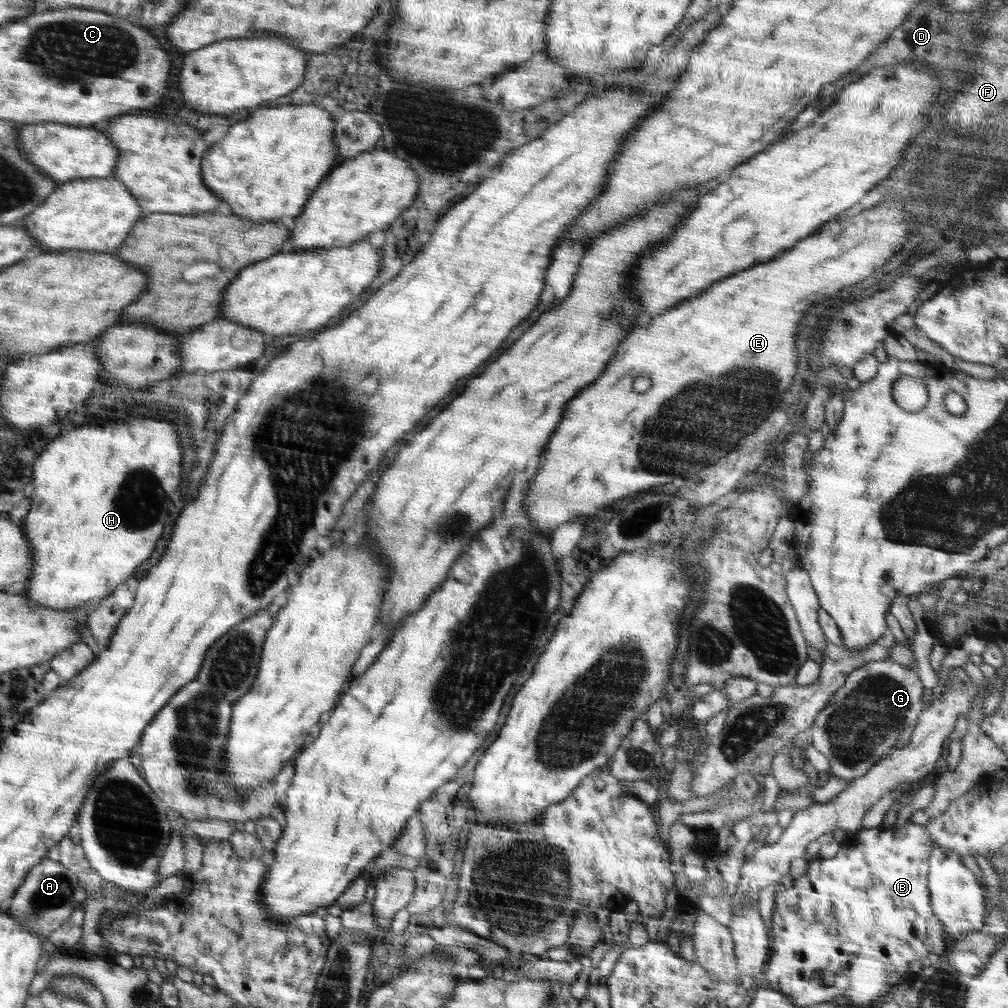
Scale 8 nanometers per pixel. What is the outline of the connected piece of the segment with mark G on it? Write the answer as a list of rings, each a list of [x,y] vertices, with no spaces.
[[[890,659],[866,662],[848,674],[844,684],[834,692],[826,707],[816,716],[816,721],[808,731],[813,739],[813,748],[830,760],[830,775],[851,781],[860,778],[871,766],[887,756],[905,728],[915,727],[920,714],[929,707],[932,694],[932,691],[924,688],[916,670],[906,665]]]

